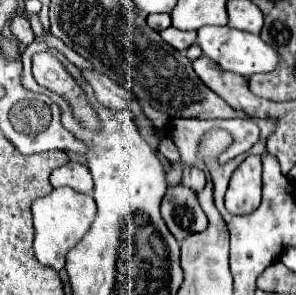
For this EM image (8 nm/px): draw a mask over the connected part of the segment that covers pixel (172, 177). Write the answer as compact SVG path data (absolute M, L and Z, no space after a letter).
M171 163L171 167L169 167L169 169L165 169L165 179L167 179L167 185L169 185L169 187L179 185L179 183L181 183L181 175L183 175L181 165L179 165L179 163Z

